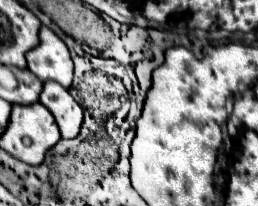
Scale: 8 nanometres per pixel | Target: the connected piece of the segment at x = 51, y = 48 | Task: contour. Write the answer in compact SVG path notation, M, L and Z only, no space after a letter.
M48 26L40 28L40 44L28 52L28 70L42 82L54 80L64 88L72 84L72 58L66 44Z

